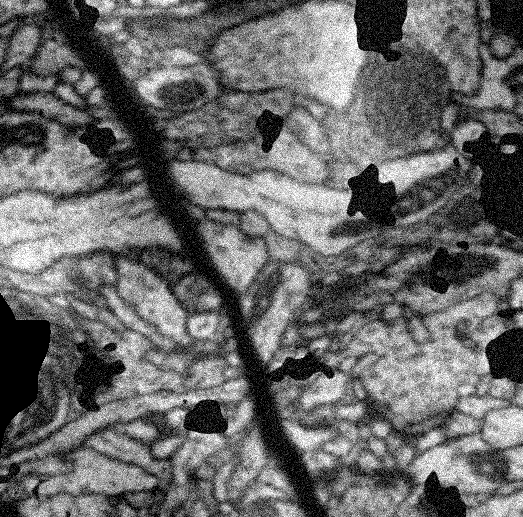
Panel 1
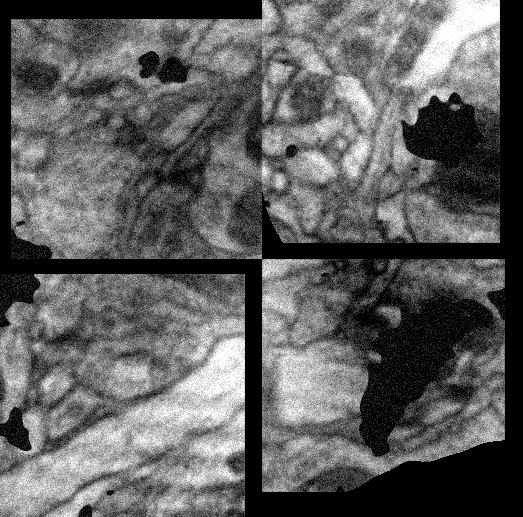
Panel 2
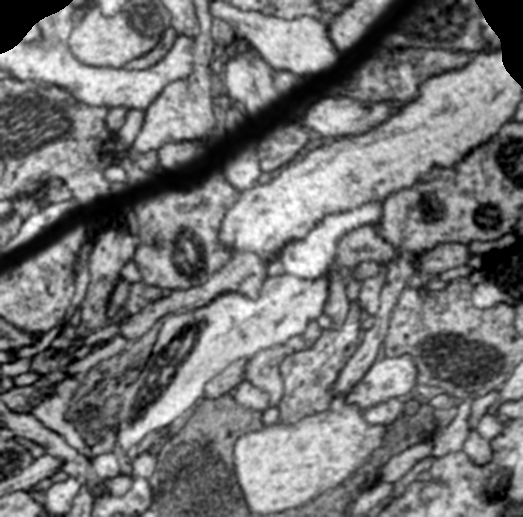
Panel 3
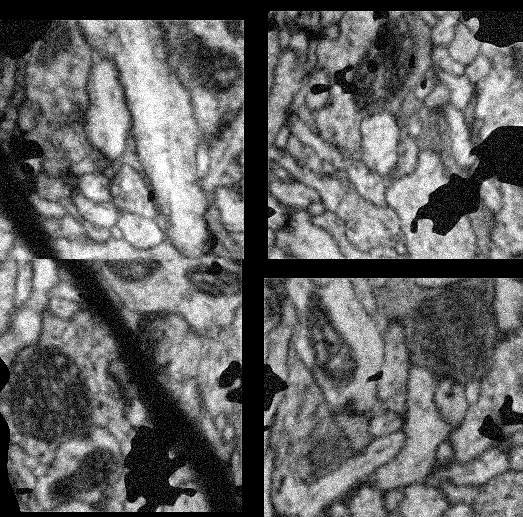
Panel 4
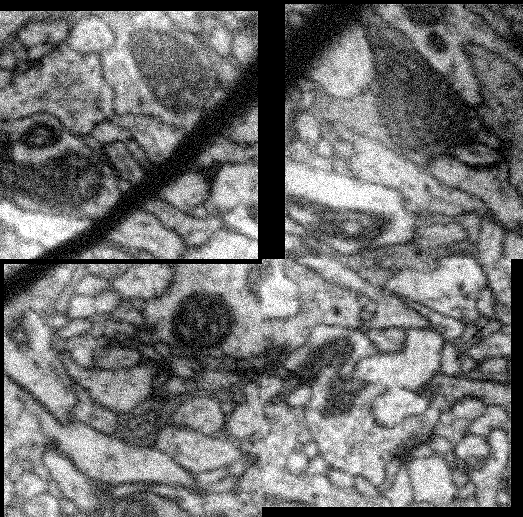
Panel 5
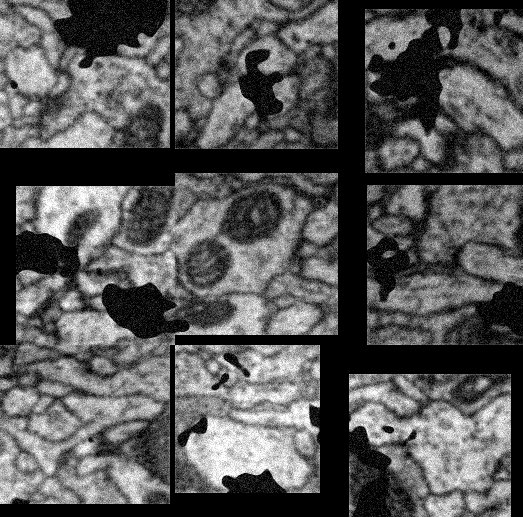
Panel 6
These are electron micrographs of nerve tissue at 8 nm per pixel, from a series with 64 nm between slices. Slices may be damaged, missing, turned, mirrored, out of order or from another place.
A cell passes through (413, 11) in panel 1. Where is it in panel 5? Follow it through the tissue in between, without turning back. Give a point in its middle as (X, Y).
(510, 111)

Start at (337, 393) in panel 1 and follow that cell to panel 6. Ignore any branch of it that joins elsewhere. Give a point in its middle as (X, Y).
(225, 115)

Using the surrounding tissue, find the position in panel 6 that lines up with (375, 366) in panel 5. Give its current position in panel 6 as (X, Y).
(101, 222)

